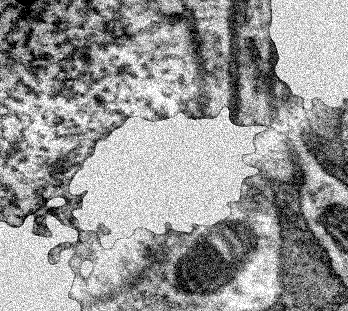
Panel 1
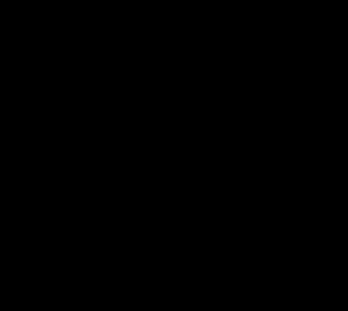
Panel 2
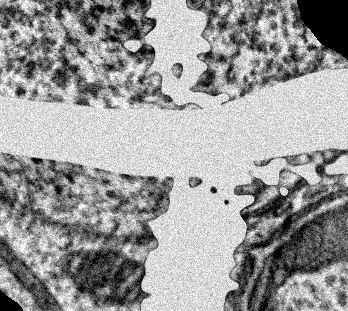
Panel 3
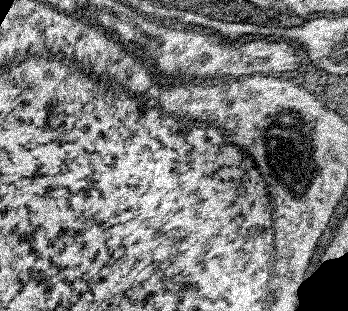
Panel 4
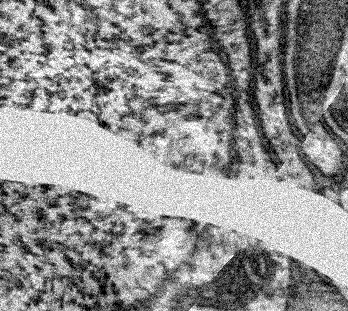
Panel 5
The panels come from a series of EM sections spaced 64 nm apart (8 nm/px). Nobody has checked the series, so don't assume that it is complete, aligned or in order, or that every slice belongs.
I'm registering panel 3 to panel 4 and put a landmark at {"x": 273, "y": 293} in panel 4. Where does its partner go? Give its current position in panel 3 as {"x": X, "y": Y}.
{"x": 2, "y": 204}

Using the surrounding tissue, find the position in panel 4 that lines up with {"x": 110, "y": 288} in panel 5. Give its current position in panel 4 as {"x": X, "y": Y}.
{"x": 251, "y": 227}

